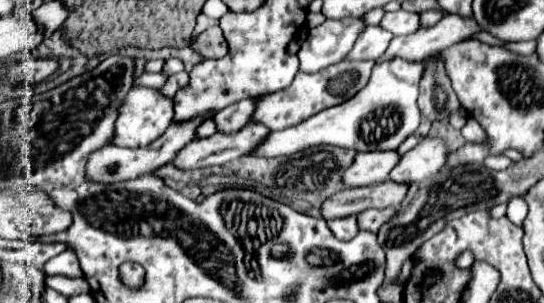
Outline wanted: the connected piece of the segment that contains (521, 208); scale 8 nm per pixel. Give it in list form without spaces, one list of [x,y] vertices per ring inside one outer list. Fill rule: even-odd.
[[[519,196],[519,198],[513,198],[513,200],[507,204],[507,218],[509,218],[513,224],[521,226],[523,220],[525,220],[525,216],[527,216],[527,202],[525,202],[521,196]]]

